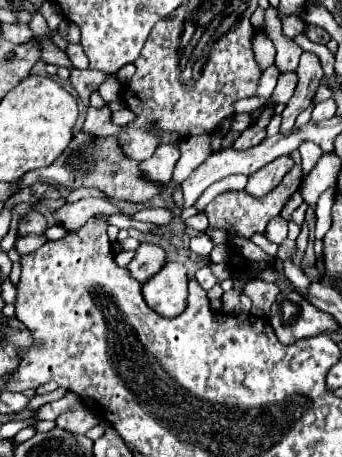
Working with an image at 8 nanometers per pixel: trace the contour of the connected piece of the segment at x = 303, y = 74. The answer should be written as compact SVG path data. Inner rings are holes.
M303 52L301 62L297 66L297 78L299 78L299 84L295 88L295 94L281 114L281 118L283 118L281 132L289 132L293 128L295 118L299 116L299 112L303 112L311 104L311 100L321 84L323 70L321 70L319 58L313 52Z

